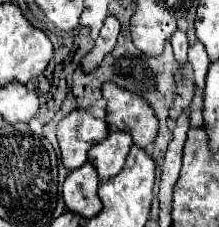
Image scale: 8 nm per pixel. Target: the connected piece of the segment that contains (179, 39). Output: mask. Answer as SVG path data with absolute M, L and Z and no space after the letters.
M177 31L173 37L171 37L171 45L173 45L173 51L175 51L175 61L177 61L177 67L179 71L185 67L187 63L187 49L189 49L189 43L187 43L187 37L183 31Z

